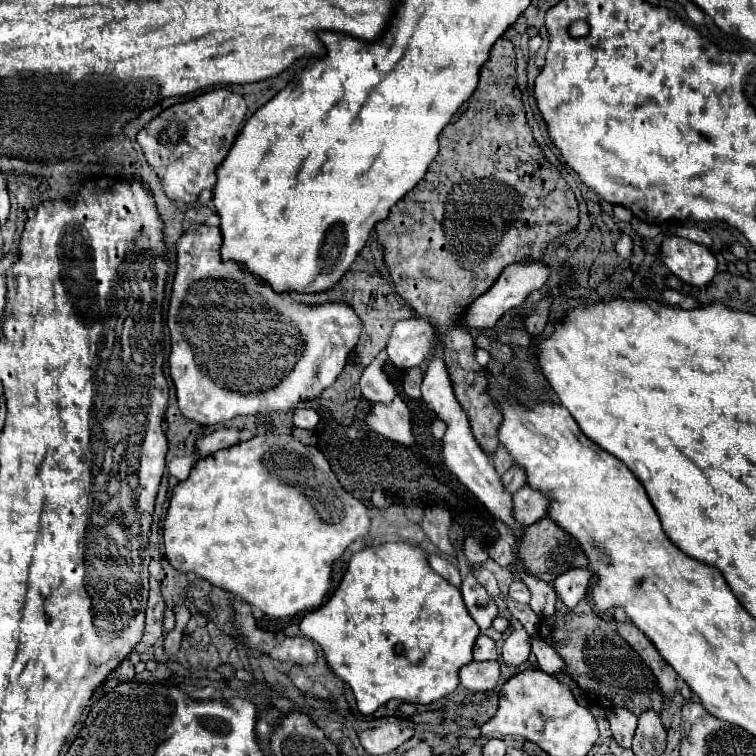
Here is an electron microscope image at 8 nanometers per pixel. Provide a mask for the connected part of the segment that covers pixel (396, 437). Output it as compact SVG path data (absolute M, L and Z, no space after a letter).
M396 396L392 400L392 404L388 404L388 406L374 404L366 422L368 422L370 430L378 432L380 436L384 436L388 440L394 440L394 442L400 442L406 446L410 446L414 442L412 414L400 396Z

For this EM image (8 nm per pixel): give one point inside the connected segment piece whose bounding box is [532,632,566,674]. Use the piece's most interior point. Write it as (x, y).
(548, 660)

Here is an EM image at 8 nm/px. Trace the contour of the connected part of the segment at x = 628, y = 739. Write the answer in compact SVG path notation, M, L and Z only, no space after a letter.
M614 708L608 710L608 722L610 722L610 730L612 730L612 738L624 746L630 748L632 746L632 738L636 732L636 716L626 712L626 708Z

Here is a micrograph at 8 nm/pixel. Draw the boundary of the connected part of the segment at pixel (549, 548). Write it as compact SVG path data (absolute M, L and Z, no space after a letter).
M548 516L542 518L540 522L534 522L532 526L528 526L524 530L522 540L518 542L518 556L522 558L524 566L534 576L538 576L540 580L546 580L546 582L554 582L556 576L560 576L562 572L566 572L570 568L586 568L588 566L586 554L582 552L582 548L578 548L578 542L574 542L574 536L570 536L568 532L558 528L558 524L554 520L550 520Z

